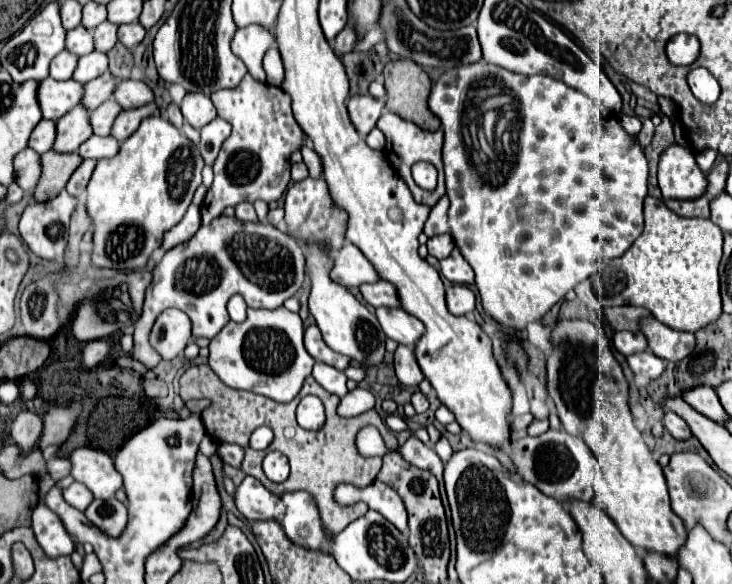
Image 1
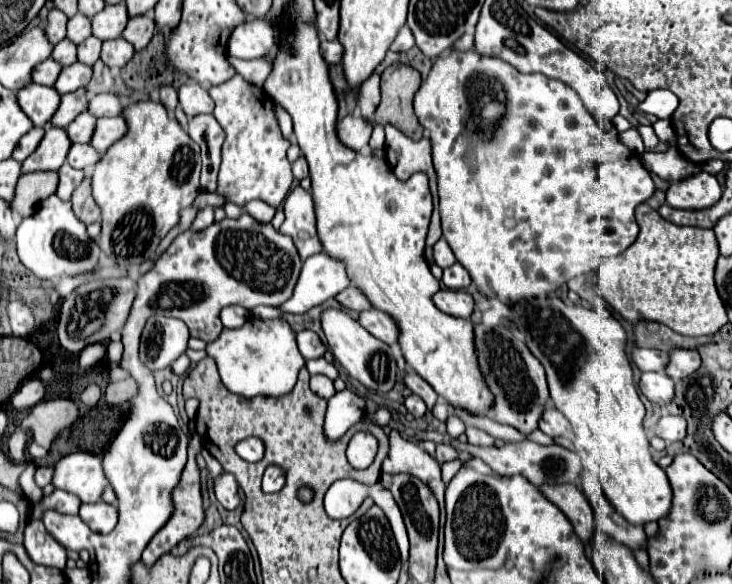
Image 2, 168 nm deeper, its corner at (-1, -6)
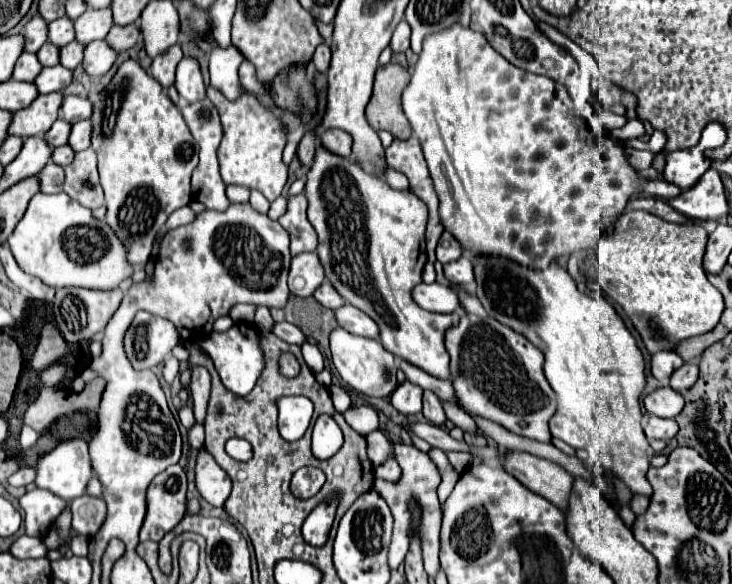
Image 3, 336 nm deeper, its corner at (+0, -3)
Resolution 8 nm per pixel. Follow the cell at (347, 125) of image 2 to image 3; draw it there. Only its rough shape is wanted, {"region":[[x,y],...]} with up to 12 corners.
{"region":[[326,129],[320,139],[328,151],[352,153],[352,135]]}

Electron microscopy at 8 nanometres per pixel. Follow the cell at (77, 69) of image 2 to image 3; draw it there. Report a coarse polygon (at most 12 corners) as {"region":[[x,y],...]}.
{"region":[[46,67],[36,77],[40,93],[62,91],[72,83],[72,69]]}

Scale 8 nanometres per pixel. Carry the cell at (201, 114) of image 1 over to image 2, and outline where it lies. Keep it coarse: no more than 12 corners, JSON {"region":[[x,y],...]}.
{"region":[[197,82],[183,84],[179,104],[189,118],[213,112],[211,96]]}

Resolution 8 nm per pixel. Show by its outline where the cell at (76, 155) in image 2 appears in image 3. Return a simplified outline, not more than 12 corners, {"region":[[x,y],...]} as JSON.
{"region":[[70,145],[56,147],[52,161],[66,167],[76,151]]}

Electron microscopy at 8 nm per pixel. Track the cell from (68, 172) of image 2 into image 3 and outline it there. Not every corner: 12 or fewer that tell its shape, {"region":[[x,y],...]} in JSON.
{"region":[[50,161],[38,173],[44,193],[60,193],[64,167]]}

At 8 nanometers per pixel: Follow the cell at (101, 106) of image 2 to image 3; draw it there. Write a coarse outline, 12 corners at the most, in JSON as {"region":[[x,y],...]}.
{"region":[[64,97],[62,119],[78,123],[92,117],[92,101]]}

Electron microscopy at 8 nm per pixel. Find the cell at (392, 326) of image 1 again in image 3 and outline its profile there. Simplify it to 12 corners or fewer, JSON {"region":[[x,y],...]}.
{"region":[[354,305],[336,309],[340,327],[354,335],[380,339],[372,317]]}

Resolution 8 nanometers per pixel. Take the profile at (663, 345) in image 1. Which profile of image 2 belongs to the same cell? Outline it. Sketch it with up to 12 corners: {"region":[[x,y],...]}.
{"region":[[675,348],[669,352],[665,374],[681,380],[699,370],[697,350]]}

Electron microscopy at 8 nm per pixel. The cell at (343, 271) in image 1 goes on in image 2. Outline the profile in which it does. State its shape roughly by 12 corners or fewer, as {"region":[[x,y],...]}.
{"region":[[325,252],[303,262],[283,312],[305,314],[351,284]]}

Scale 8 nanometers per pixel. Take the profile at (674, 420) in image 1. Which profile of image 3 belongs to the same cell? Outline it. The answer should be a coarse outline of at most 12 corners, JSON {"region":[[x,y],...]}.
{"region":[[644,419],[648,439],[670,441],[678,433],[674,419]]}

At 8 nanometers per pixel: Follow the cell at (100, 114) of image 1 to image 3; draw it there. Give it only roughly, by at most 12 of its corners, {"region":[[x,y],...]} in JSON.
{"region":[[58,119],[44,135],[52,147],[68,143],[72,125]]}

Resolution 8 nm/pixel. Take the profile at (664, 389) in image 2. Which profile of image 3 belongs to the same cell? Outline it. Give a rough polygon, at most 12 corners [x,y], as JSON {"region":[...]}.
{"region":[[656,387],[644,407],[656,417],[676,417],[684,397],[672,387]]}

